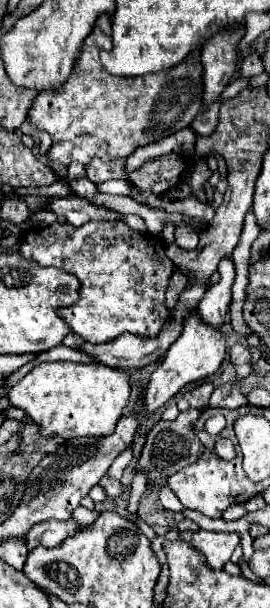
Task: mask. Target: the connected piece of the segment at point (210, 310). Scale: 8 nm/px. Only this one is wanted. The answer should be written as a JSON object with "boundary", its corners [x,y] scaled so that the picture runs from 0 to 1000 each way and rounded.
{"boundary":[[[830,421],[807,434],[815,461],[807,467],[785,467],[756,490],[733,500],[733,516],[763,533],[785,533],[793,539],[815,539],[837,526],[844,503],[859,493],[859,470],[867,470],[867,431],[852,421]]]}

